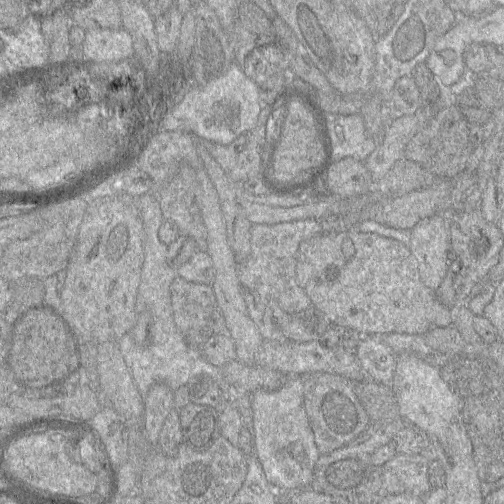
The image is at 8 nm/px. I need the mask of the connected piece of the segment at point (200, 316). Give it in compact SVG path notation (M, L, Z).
M177 276L170 285L174 321L182 335L190 330L206 330L208 321L217 309L212 285L186 281Z

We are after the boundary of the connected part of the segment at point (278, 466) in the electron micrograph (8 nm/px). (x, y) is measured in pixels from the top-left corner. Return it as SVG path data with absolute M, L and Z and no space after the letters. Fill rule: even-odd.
M290 375L278 390L251 394L254 427L254 454L266 479L278 491L309 488L314 466L320 457L304 406L303 376Z

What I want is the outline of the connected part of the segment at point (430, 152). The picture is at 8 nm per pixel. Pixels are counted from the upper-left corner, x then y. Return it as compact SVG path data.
M451 104L432 117L408 143L405 158L419 164L441 179L454 179L467 166L473 145L469 140L469 123L456 104Z

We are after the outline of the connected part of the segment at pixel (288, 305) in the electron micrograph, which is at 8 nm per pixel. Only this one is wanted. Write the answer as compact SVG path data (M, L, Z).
M304 219L274 225L252 224L250 233L250 256L246 262L238 264L237 266L237 275L241 294L245 300L249 316L259 330L262 338L264 340L287 340L284 338L284 335L275 322L273 305L278 304L279 307L287 313L298 313L306 310L310 306L313 306L310 298L299 286L296 279L297 251L302 241L324 233L324 231L322 230L319 220Z

